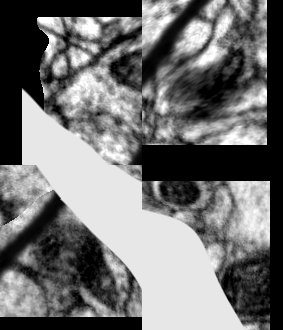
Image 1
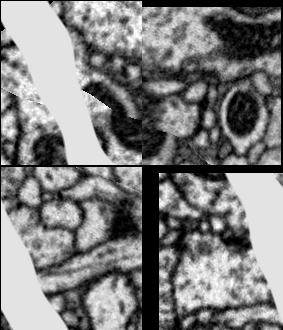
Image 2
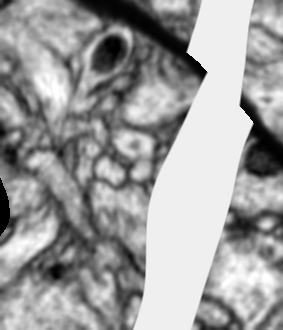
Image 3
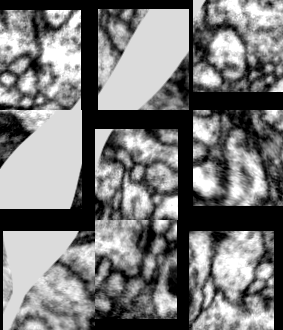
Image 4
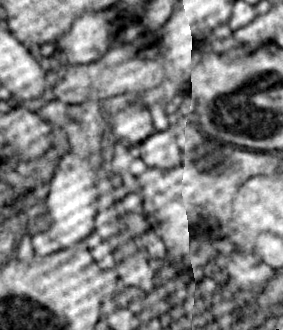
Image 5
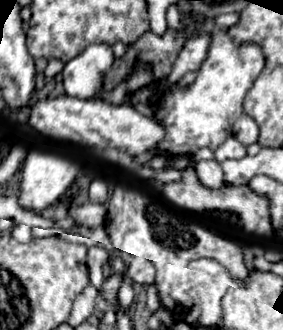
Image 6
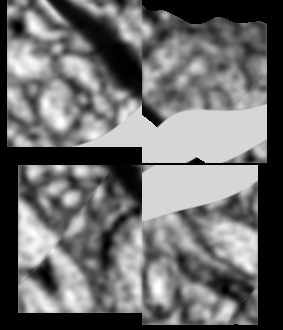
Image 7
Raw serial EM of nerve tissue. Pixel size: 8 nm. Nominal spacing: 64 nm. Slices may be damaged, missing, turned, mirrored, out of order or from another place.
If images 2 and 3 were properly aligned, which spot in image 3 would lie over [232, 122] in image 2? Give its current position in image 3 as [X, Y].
[109, 68]

